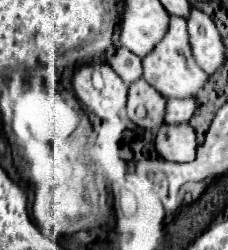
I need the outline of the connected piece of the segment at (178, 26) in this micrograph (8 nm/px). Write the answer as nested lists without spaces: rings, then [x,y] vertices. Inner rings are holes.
[[[172,16],[172,24],[168,30],[168,36],[148,54],[144,60],[144,80],[154,86],[164,98],[194,98],[198,100],[200,90],[208,82],[208,74],[196,64],[192,50],[190,50],[190,36],[188,36],[188,26],[184,18]]]

